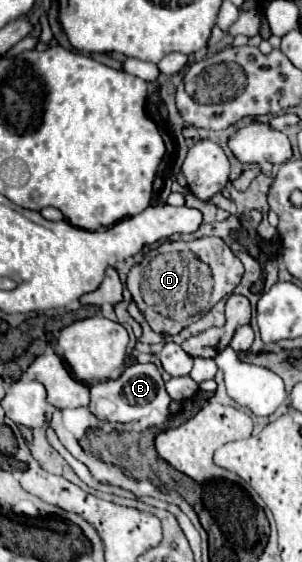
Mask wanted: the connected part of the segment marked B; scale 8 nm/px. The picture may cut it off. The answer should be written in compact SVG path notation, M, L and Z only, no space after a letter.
M134 363L114 381L102 381L90 387L90 411L94 417L112 423L130 423L146 417L150 411L166 411L170 397L154 363Z

